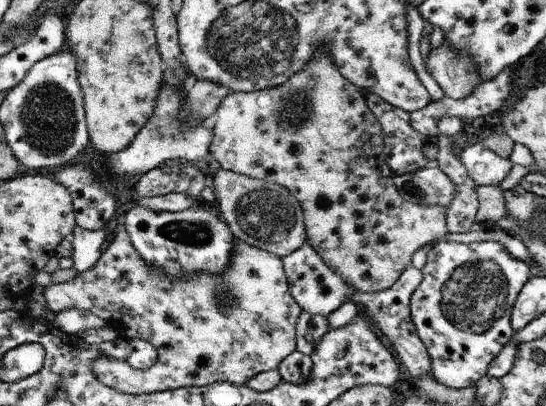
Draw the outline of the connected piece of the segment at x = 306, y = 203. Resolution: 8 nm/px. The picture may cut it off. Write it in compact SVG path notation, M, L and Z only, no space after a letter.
M321 48L319 52L315 52L315 56L311 56L311 60L303 66L303 70L295 72L287 82L273 88L261 89L253 92L233 92L229 93L221 106L217 108L212 120L214 126L214 144L212 145L212 156L219 162L221 169L242 174L259 180L266 180L279 184L283 188L291 191L291 196L299 202L301 210L303 210L303 220L305 223L306 241L313 246L313 250L319 254L319 258L323 258L323 262L335 270L335 274L339 274L339 278L343 278L343 282L349 282L354 289L364 293L376 293L393 286L399 280L399 277L409 265L411 265L411 256L419 250L419 248L427 247L436 241L445 239L448 233L446 212L448 208L444 206L427 206L409 204L398 192L398 188L394 182L396 177L387 164L387 154L383 150L385 148L385 140L383 138L383 128L375 114L369 110L367 106L366 96L363 92L357 90L357 86L351 84L339 72L339 66L335 66L335 62L331 60L331 54L327 54L325 48Z

